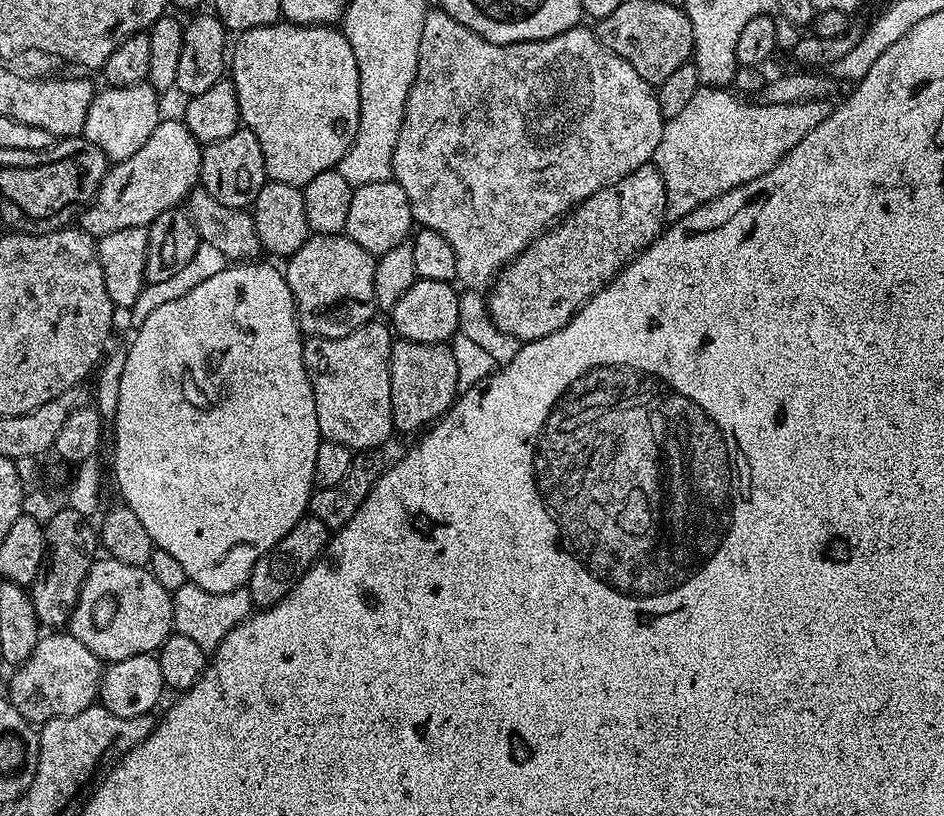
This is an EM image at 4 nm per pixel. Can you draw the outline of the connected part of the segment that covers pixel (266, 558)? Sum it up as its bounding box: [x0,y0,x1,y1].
[246,514,330,609]

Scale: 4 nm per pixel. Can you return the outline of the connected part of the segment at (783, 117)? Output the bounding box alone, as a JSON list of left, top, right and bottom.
[651,91,830,221]

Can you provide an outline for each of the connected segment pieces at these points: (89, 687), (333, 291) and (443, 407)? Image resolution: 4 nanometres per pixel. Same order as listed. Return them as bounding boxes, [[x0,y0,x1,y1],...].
[[6,630,102,726],[284,234,377,340],[390,339,461,433]]

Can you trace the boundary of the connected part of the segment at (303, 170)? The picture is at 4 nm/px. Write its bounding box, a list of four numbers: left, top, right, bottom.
[230,22,360,189]

